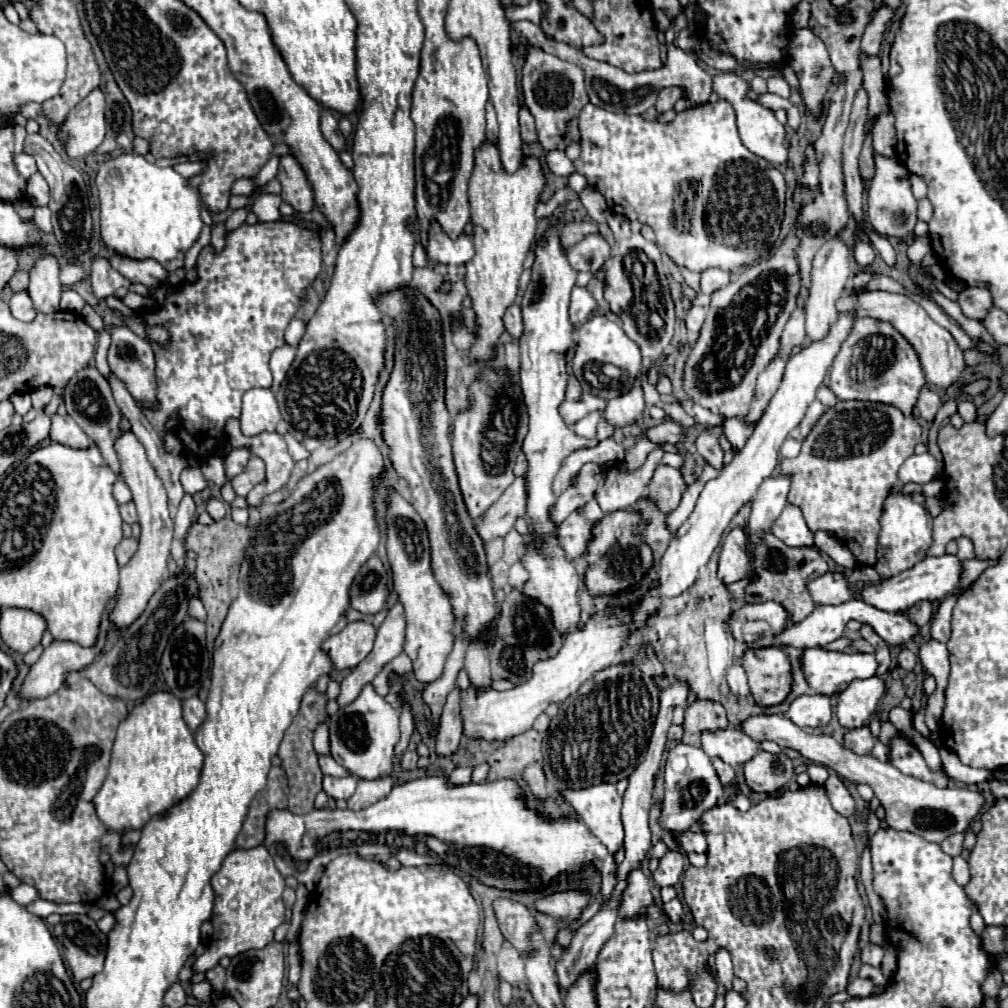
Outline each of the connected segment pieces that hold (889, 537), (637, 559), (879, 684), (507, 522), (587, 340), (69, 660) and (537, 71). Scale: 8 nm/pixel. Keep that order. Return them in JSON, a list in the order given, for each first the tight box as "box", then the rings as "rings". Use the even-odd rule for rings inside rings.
[{"box":[876,489,932,579],"rings":[[[890,489],[882,505],[880,515],[880,537],[878,537],[878,563],[876,571],[882,579],[886,573],[900,573],[912,569],[920,559],[926,557],[932,543],[932,515],[926,509],[926,497],[922,493],[902,493]]]},{"box":[584,511,652,595],"rings":[[[614,511],[608,513],[602,521],[598,521],[592,529],[592,543],[586,553],[586,573],[584,581],[592,595],[618,593],[630,585],[636,585],[652,565],[652,551],[640,537],[636,525],[640,523],[640,515],[636,511]]]},{"box":[836,675,884,729],"rings":[[[874,675],[872,679],[854,679],[842,693],[836,705],[840,725],[846,729],[864,727],[878,707],[880,697],[884,695],[884,679]]]},{"box":[478,477,528,543],"rings":[[[516,477],[514,483],[502,493],[502,497],[486,511],[482,525],[478,525],[478,535],[484,543],[504,537],[510,529],[514,529],[516,519],[526,517],[526,499],[528,499],[528,483],[524,477]]]},{"box":[572,315,642,391],"rings":[[[596,315],[590,321],[586,321],[580,327],[580,331],[576,333],[576,343],[578,343],[578,347],[576,347],[576,355],[574,355],[572,367],[574,367],[574,375],[582,381],[586,391],[588,391],[588,385],[586,385],[586,381],[582,377],[582,369],[584,369],[586,363],[598,363],[598,365],[612,363],[612,365],[620,367],[622,371],[626,371],[630,381],[634,381],[636,375],[640,373],[640,367],[642,367],[640,347],[636,347],[636,343],[632,343],[632,339],[628,339],[628,335],[624,335],[624,331],[622,331],[622,327],[618,323],[612,323],[604,315]]]},{"box":[20,621,110,701],"rings":[[[102,621],[100,625],[102,629],[102,635],[98,637],[98,643],[94,647],[82,647],[82,645],[76,645],[76,643],[70,643],[70,641],[52,641],[50,647],[44,649],[44,653],[40,655],[40,659],[30,667],[24,683],[22,683],[22,689],[20,689],[20,695],[22,699],[26,701],[32,701],[32,699],[44,699],[48,695],[52,695],[54,691],[60,689],[60,685],[64,683],[64,677],[72,671],[82,671],[86,665],[90,665],[94,661],[94,657],[102,651],[104,643],[106,643],[106,637],[104,633],[110,631],[110,621]]]},{"box":[522,45,588,151],"rings":[[[530,45],[522,67],[522,93],[526,107],[536,119],[538,141],[546,151],[566,149],[572,141],[580,139],[578,115],[580,109],[588,103],[588,93],[584,85],[584,71],[578,65],[562,61],[552,53]]]}]

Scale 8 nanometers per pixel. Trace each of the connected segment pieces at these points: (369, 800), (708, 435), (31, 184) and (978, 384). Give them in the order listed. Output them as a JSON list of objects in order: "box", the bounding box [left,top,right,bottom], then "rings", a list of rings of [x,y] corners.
[{"box":[348,777,394,811],"rings":[[[380,777],[380,779],[374,779],[374,781],[358,781],[356,793],[348,799],[348,809],[360,811],[364,807],[370,807],[378,799],[386,797],[390,793],[392,785],[394,785],[392,777]]]},{"box":[696,423,724,467],"rings":[[[722,423],[720,425],[712,425],[712,427],[706,427],[698,439],[696,439],[696,449],[698,453],[706,459],[708,465],[712,467],[722,467],[722,457],[724,457],[724,451],[720,447],[720,437],[722,437]]]},{"box":[28,173,50,205],"rings":[[[34,173],[28,179],[28,195],[30,195],[30,203],[32,205],[46,205],[50,199],[50,191],[48,191],[48,183],[40,173]]]},{"box":[959,378,989,396],"rings":[[[982,378],[975,380],[971,383],[964,383],[961,386],[959,386],[960,391],[969,394],[971,396],[975,396],[978,394],[982,394],[987,387],[989,386],[989,380]]]}]

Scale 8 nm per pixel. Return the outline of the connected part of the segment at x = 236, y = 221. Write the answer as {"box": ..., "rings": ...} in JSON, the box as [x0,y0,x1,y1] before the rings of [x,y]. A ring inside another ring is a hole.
{"box":[224,209,248,233],"rings":[[[236,209],[236,211],[232,211],[232,215],[230,215],[230,217],[226,219],[226,223],[224,223],[226,233],[228,233],[228,231],[234,231],[236,227],[240,227],[240,225],[246,221],[246,215],[248,215],[246,209]]]}

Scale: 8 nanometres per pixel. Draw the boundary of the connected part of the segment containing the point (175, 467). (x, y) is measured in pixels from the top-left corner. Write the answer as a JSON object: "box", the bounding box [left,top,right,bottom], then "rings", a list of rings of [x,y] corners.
{"box":[110,375,188,509],"rings":[[[110,375],[110,387],[112,387],[112,393],[114,393],[116,405],[120,407],[120,411],[122,411],[122,413],[128,417],[128,421],[132,423],[132,433],[134,433],[136,439],[140,439],[140,443],[144,445],[146,455],[148,455],[148,461],[152,463],[156,475],[162,479],[162,483],[164,483],[164,487],[166,487],[166,491],[168,491],[168,505],[170,505],[172,509],[176,509],[176,507],[180,505],[182,497],[184,497],[184,489],[182,489],[182,483],[180,483],[180,471],[182,471],[184,467],[188,467],[186,459],[184,459],[184,457],[174,457],[174,455],[170,455],[170,453],[164,449],[164,443],[162,443],[162,437],[158,435],[158,431],[154,431],[154,427],[148,423],[148,419],[144,417],[144,413],[136,407],[134,399],[132,399],[132,395],[128,393],[128,389],[124,387],[124,383],[118,381],[114,375]]]}

